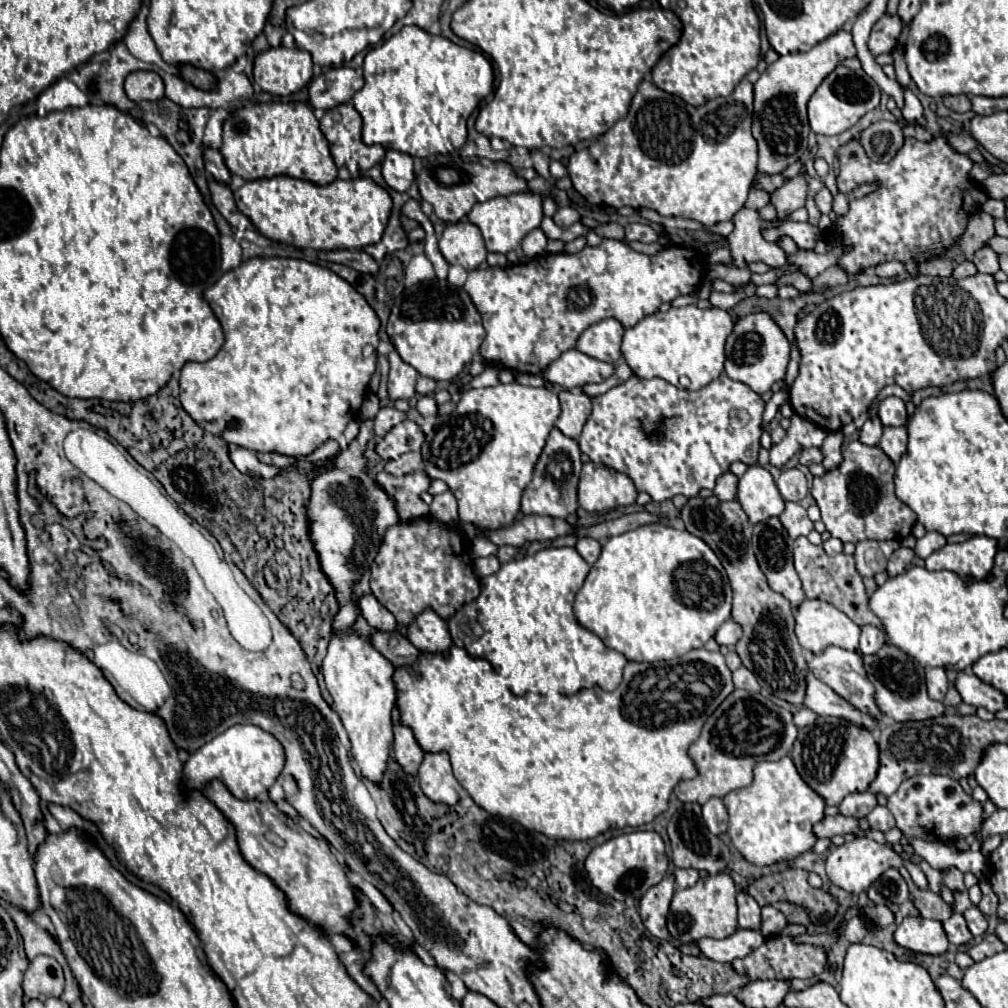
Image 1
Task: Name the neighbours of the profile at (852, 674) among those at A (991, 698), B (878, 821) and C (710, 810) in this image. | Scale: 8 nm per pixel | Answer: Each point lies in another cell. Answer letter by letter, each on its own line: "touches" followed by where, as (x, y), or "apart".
A: apart
B: apart
C: apart

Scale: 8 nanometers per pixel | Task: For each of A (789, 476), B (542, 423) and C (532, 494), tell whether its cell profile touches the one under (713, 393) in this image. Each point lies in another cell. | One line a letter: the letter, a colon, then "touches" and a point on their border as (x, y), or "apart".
A: apart
B: apart
C: touches (579, 446)

